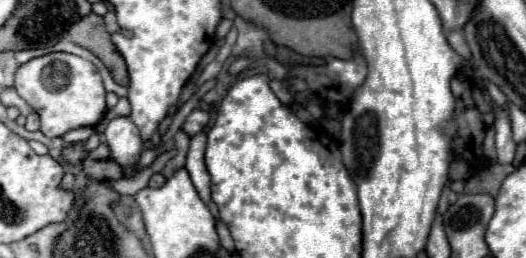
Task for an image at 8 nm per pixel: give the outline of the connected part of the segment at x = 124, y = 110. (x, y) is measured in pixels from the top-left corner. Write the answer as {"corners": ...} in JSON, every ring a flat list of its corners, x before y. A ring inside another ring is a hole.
{"corners":[[126,97,120,98,115,107,109,109,102,121,96,126,99,133,103,133,106,125,110,120,120,116,129,116,131,113,131,106]]}

